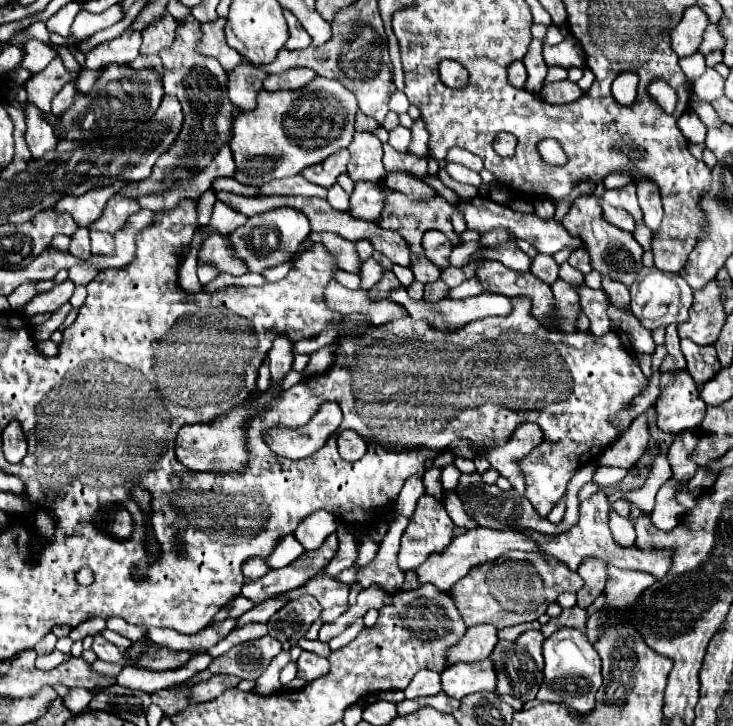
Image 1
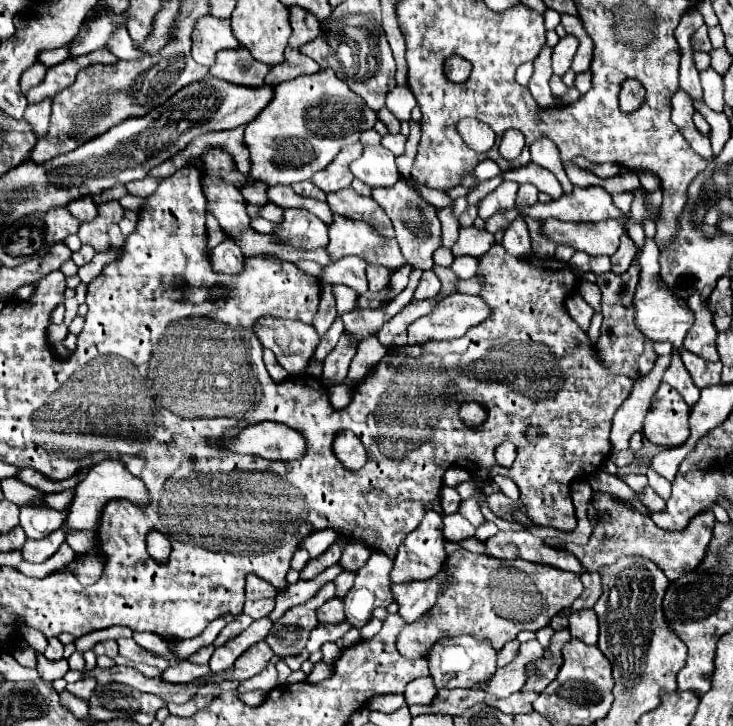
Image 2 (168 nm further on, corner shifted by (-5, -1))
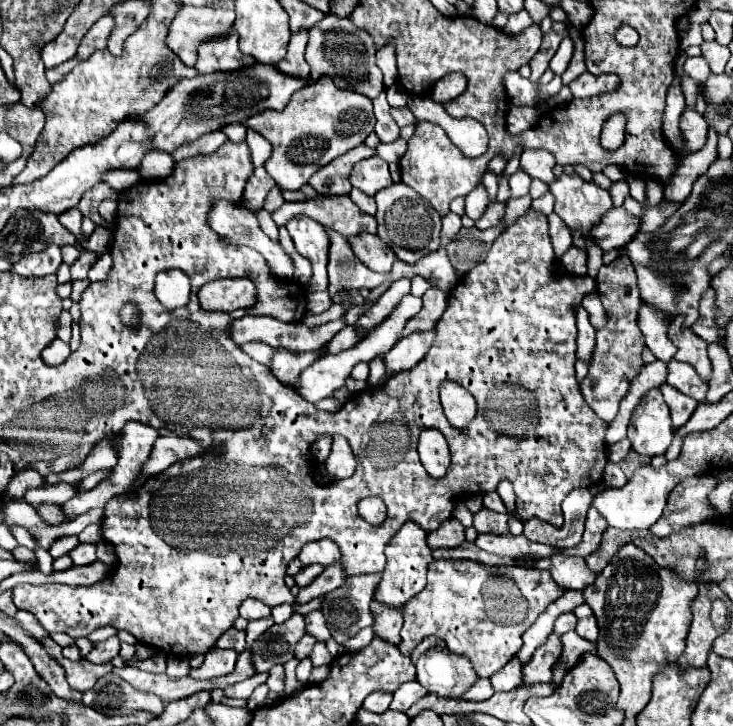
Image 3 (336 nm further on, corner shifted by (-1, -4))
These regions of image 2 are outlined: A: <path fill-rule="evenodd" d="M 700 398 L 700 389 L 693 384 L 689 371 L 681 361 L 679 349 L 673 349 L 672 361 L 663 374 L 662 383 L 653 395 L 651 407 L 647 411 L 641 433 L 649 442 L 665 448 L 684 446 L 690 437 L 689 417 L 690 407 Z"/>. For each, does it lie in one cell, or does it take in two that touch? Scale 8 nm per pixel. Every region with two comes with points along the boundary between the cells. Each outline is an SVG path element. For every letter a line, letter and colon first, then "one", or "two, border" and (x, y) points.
A: two, border (662, 382), (668, 383), (690, 406)

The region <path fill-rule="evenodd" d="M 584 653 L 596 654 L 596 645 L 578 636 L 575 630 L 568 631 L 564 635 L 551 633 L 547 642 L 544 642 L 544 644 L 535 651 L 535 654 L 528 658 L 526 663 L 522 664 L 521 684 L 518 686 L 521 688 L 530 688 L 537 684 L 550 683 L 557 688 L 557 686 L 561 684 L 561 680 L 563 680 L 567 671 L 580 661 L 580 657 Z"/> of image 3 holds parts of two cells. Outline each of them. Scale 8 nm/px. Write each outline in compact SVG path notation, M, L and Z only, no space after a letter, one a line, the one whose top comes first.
M575 630L560 635L560 641L561 654L558 660L554 662L552 676L550 676L550 684L556 688L561 684L567 671L580 661L580 657L584 653L596 654L596 645L578 636Z
M551 633L547 642L544 642L535 654L528 658L521 667L521 688L530 688L537 684L550 683L552 667L554 662L560 657L562 645L560 635Z

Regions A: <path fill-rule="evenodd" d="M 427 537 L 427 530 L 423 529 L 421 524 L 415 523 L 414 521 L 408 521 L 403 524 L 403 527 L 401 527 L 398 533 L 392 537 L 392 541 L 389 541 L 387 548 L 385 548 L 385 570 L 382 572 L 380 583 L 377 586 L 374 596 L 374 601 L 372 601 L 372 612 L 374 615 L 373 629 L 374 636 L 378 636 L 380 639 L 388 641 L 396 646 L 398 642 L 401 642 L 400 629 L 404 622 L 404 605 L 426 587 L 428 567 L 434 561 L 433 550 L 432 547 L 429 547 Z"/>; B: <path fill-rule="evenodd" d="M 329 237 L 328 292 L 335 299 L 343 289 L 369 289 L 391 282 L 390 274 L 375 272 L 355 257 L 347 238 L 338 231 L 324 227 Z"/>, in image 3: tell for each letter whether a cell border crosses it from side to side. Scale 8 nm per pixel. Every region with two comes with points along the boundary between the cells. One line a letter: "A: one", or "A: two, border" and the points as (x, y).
A: two, border (374, 600), (390, 606), (403, 606)
B: one

